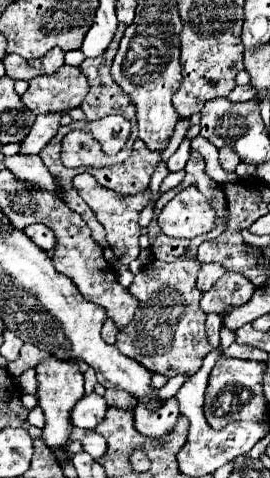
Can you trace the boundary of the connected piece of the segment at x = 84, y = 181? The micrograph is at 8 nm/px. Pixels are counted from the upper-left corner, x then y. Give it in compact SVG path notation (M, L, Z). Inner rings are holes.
M89 174L75 176L73 186L79 192L79 196L87 202L87 206L93 210L95 218L99 220L99 224L105 228L109 246L115 252L115 256L119 258L119 262L131 264L139 256L139 242L137 242L137 238L141 234L141 226L137 224L137 220L139 220L141 210L147 206L149 198L151 198L151 192L145 190L145 194L133 194L133 198L121 198L119 194L113 194L113 190L109 190L105 186L99 186L97 180L93 176L89 176Z

